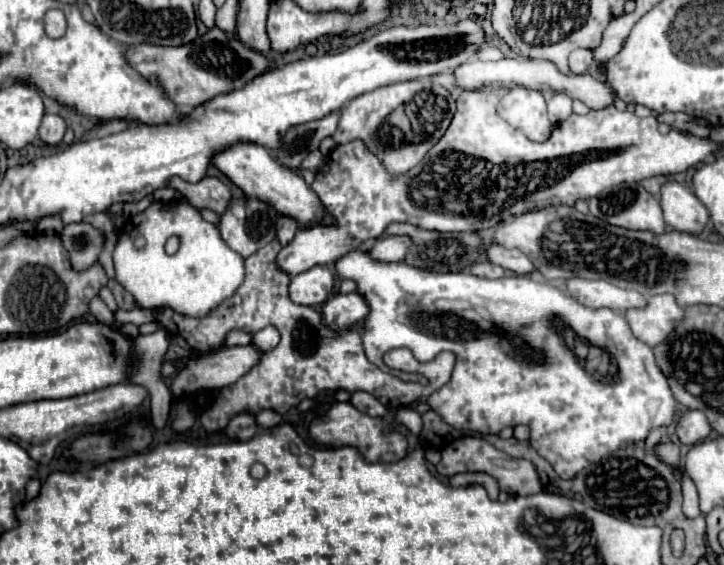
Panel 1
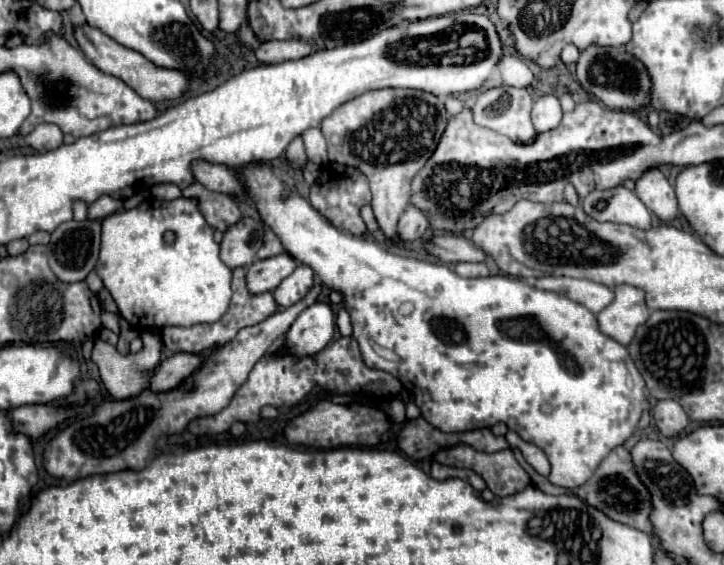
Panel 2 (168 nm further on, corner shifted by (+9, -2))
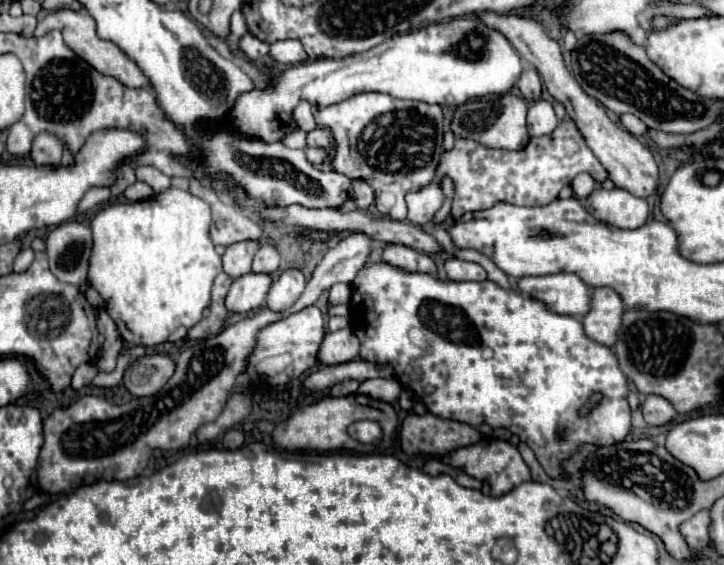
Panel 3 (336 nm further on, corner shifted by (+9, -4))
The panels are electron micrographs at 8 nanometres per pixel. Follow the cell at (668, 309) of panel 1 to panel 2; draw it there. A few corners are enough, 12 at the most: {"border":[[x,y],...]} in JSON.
{"border":[[617,286],[597,314],[605,336],[629,344],[649,318],[645,294]]}

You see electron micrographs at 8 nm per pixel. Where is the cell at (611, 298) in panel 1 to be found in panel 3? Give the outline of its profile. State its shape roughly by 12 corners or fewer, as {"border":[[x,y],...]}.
{"border":[[577,274],[521,278],[519,290],[583,318],[593,296]]}

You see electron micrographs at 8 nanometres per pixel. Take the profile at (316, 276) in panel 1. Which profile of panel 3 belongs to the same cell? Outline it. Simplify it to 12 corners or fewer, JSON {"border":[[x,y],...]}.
{"border":[[285,270],[267,294],[267,308],[281,312],[297,302],[305,276]]}

